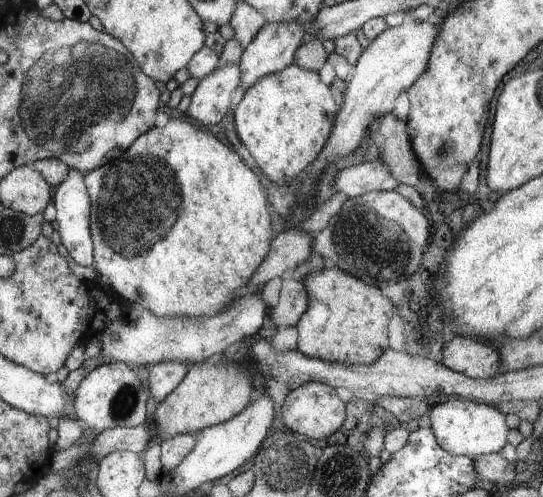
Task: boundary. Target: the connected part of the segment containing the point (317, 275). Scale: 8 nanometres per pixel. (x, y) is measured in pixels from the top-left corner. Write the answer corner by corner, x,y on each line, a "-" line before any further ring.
333,264
313,271
302,279
308,295
308,308
298,324
297,350
320,360
340,364
374,364
388,349
388,324
394,306
374,285
368,285

